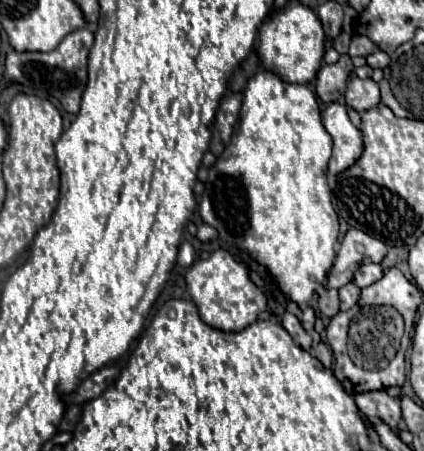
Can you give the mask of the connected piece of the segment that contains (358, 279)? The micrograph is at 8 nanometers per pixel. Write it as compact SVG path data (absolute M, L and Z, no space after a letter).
M366 263L366 265L362 265L362 267L356 271L356 275L354 275L354 283L356 283L358 287L368 287L368 285L376 283L376 281L382 279L382 277L384 277L384 271L382 271L380 265Z

